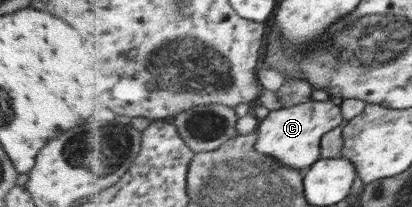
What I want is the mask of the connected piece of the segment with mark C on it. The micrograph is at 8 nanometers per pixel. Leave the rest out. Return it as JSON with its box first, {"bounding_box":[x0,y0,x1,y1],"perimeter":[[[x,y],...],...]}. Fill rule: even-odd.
{"bounding_box":[255,100,346,170],"perimeter":[[[305,100],[299,105],[295,105],[290,108],[280,108],[278,110],[272,110],[263,119],[258,121],[257,128],[255,130],[258,135],[258,142],[256,143],[256,149],[259,153],[277,161],[280,161],[283,165],[288,165],[290,168],[306,170],[310,168],[316,161],[322,158],[321,142],[323,136],[333,129],[337,129],[340,125],[346,122],[343,113],[341,113],[341,107],[331,103],[331,101],[314,101]]]}

